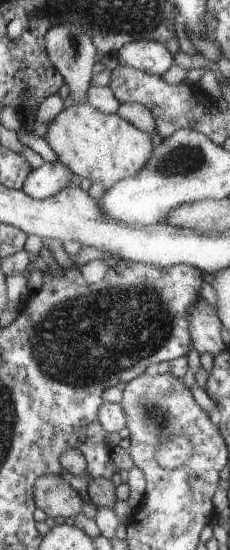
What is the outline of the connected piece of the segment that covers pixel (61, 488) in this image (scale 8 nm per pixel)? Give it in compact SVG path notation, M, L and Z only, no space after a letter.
M57 475L39 477L35 484L36 505L44 511L47 516L54 518L57 522L65 522L70 517L83 514L85 502L73 485Z

